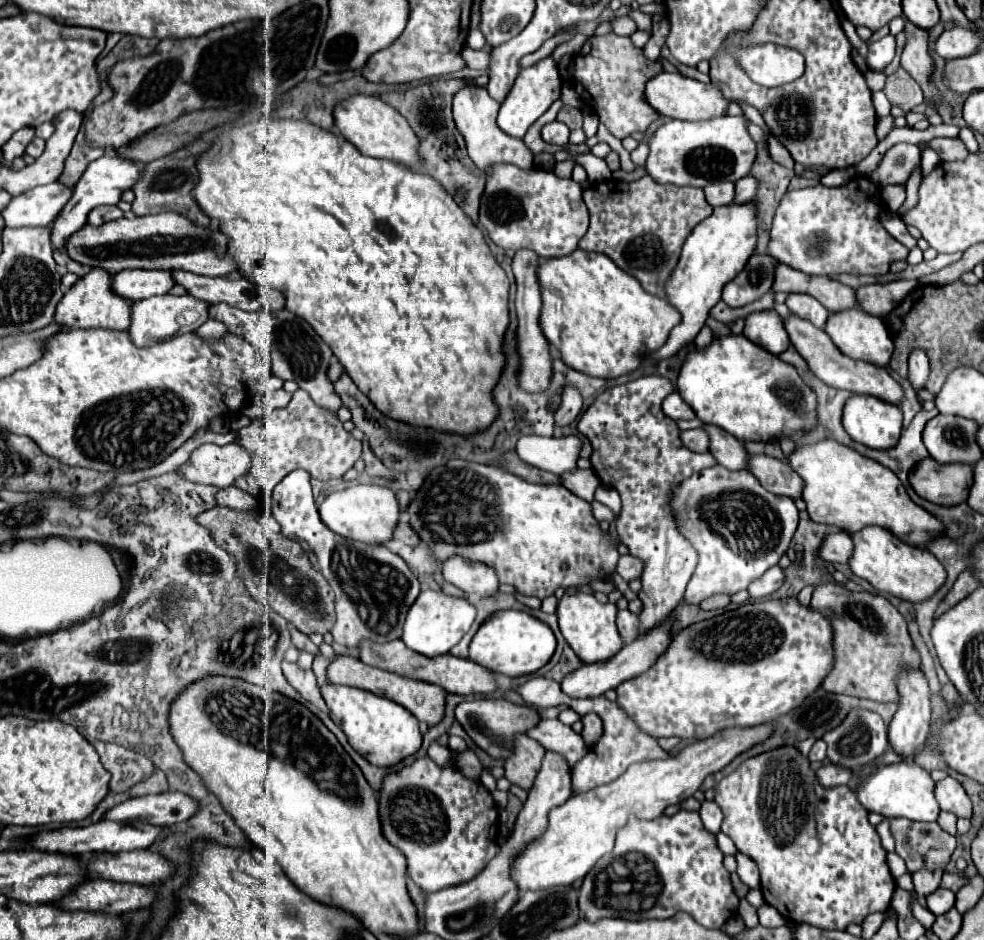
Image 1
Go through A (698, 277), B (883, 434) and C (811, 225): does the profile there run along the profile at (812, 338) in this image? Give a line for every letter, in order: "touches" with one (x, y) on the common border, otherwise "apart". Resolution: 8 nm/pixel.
A: apart
B: touches (877, 397)
C: apart

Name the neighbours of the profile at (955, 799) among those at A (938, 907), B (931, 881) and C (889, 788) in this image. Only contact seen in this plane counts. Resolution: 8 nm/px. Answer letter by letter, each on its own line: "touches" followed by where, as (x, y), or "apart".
A: apart
B: apart
C: touches (935, 797)

